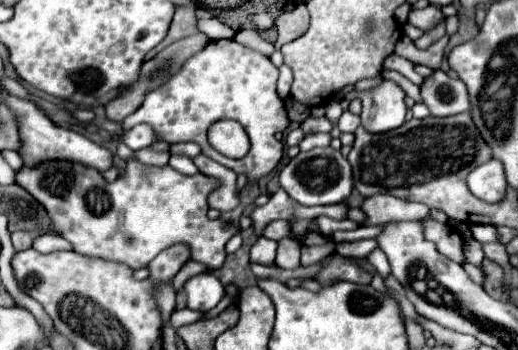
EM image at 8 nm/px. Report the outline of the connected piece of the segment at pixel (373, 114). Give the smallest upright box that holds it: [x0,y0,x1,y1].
[344,81,405,133]

